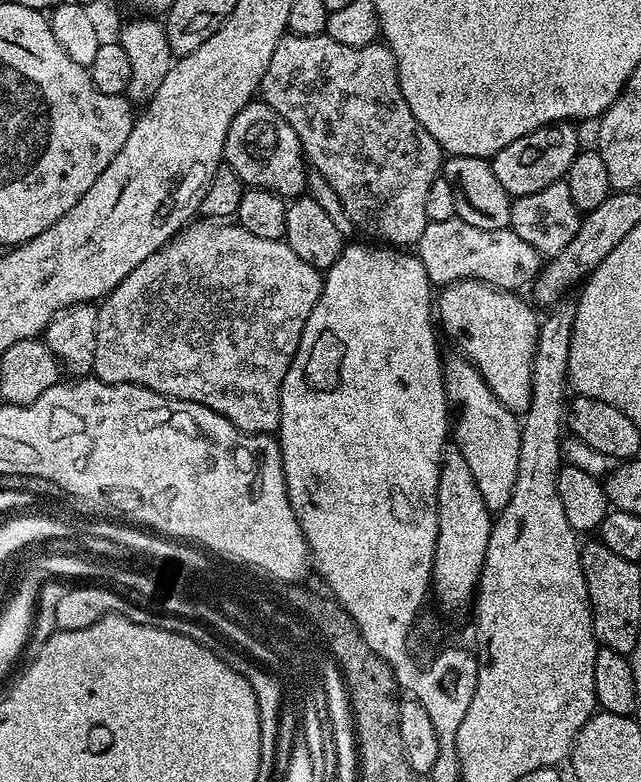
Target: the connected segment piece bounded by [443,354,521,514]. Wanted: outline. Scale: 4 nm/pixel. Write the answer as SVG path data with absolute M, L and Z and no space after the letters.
M455 355L443 361L444 389L454 417L450 424L454 433L454 446L466 458L470 474L474 474L474 483L482 494L482 502L486 502L489 512L498 514L506 502L510 502L514 478L518 478L521 421L517 413L502 406L502 402L494 398L476 365L463 355Z

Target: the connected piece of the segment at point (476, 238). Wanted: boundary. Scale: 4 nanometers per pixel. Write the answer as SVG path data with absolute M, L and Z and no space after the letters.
M453 218L446 222L428 223L426 230L422 230L422 238L420 243L415 245L414 252L420 257L422 266L426 266L428 281L434 286L452 284L455 280L481 280L495 288L516 292L527 289L535 281L542 267L540 253L534 250L534 246L530 246L530 242L518 238L518 234L514 234L511 228L479 229L459 218Z

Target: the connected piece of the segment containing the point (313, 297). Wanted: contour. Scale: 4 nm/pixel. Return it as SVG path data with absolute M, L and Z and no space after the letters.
M196 218L184 225L184 228L171 236L142 266L134 266L126 278L114 291L104 297L98 308L98 326L96 327L96 345L94 346L94 366L92 372L95 379L107 384L141 384L164 396L173 396L179 400L198 402L218 414L222 414L234 426L243 432L263 432L276 434L280 430L280 387L286 378L286 370L298 350L298 342L302 338L302 330L306 326L306 318L310 318L310 310L318 302L322 294L324 278L321 269L310 266L310 262L302 262L294 250L284 240L257 238L250 230L240 227L236 222L217 222L207 218Z

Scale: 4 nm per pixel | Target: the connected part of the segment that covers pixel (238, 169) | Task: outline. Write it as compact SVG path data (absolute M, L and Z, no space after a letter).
M263 102L246 105L230 122L223 163L231 166L246 186L265 188L285 198L305 195L308 186L310 172L306 167L304 151L300 149L298 134L294 134L288 123Z

